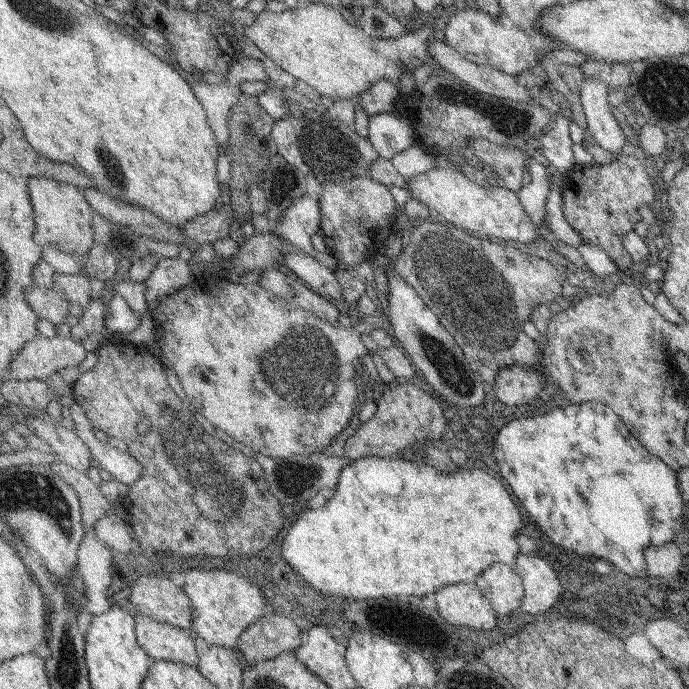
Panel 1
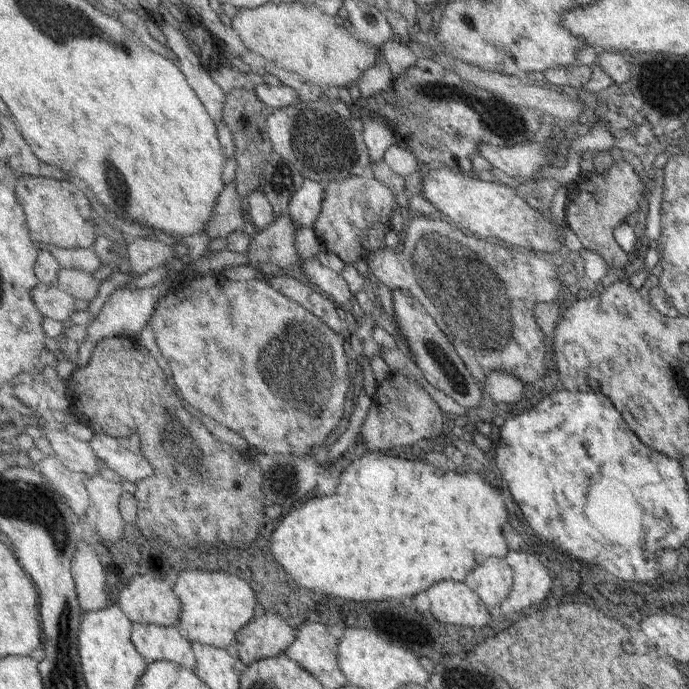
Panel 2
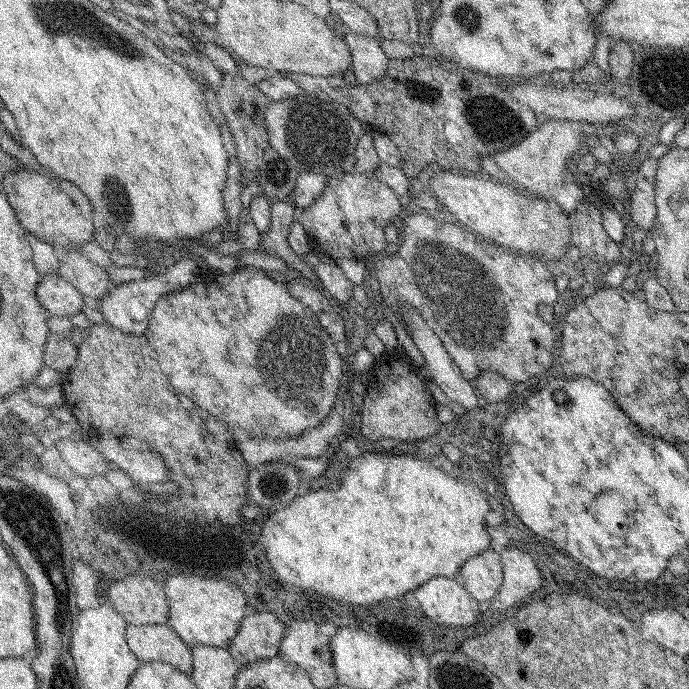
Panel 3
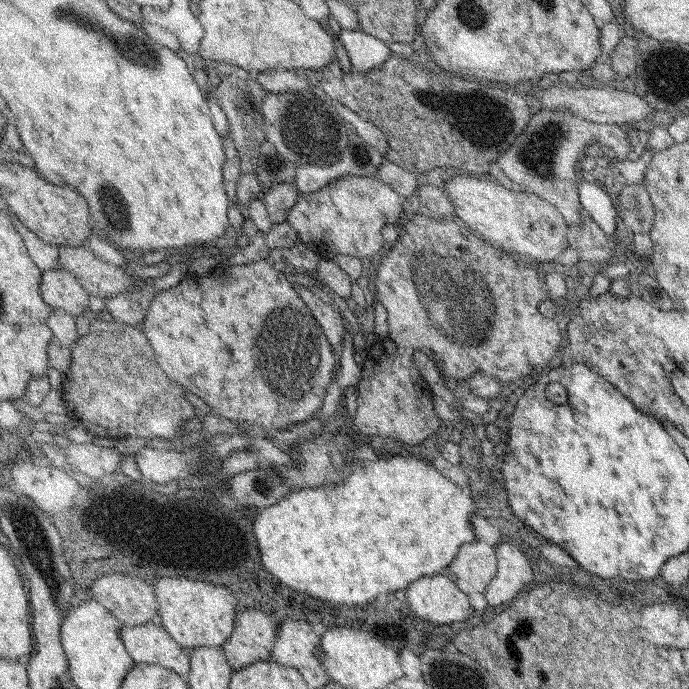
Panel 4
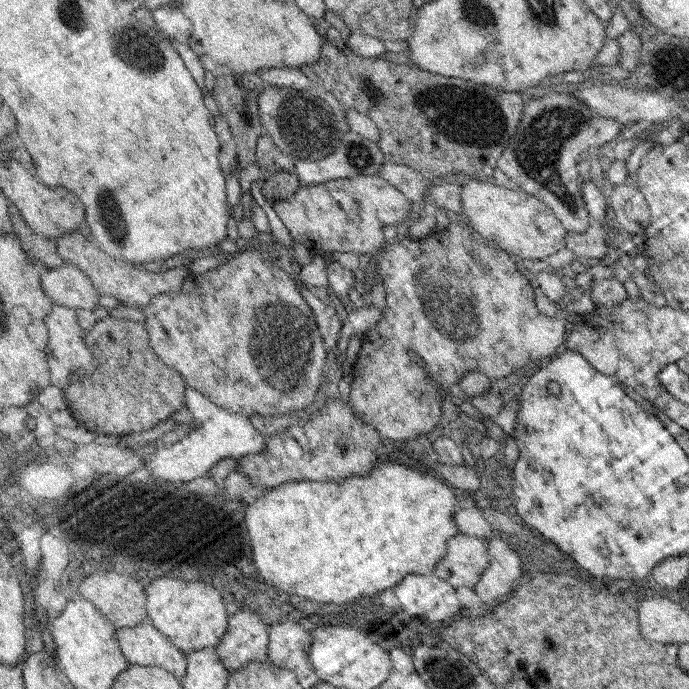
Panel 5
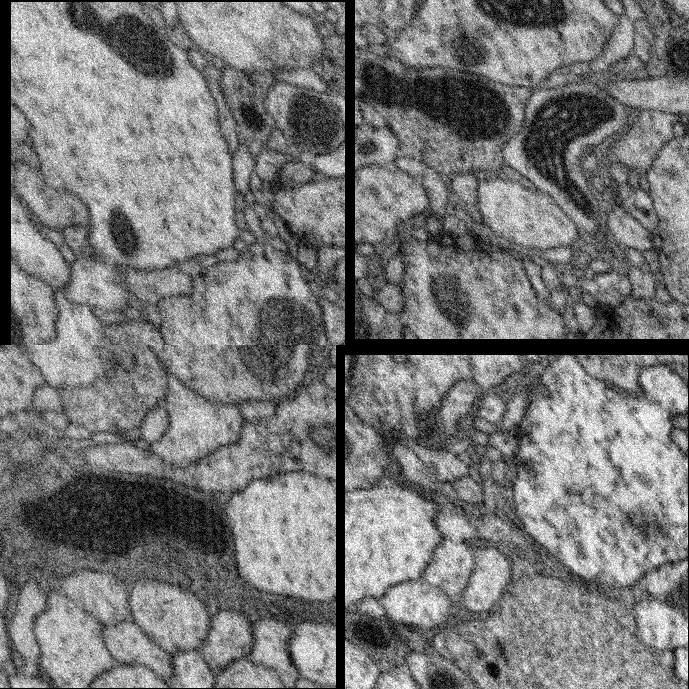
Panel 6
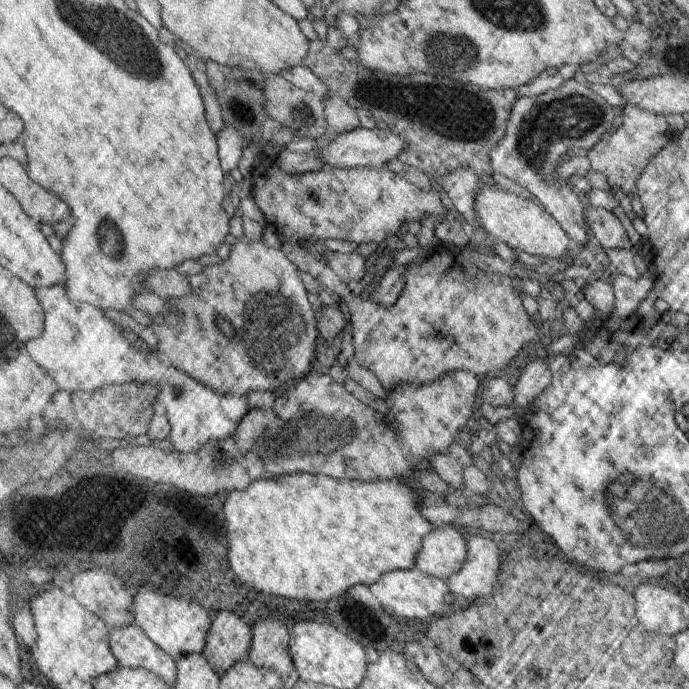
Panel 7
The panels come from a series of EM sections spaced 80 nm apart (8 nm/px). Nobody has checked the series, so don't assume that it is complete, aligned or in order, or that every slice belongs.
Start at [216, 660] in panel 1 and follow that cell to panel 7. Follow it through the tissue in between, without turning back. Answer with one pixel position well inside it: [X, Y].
[200, 686]

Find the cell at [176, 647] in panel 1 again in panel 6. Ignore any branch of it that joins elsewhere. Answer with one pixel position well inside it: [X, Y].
[132, 644]

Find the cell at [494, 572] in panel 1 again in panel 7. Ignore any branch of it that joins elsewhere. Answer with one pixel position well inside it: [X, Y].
[441, 554]

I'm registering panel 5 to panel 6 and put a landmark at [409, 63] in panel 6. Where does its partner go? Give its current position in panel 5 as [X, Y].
[399, 69]

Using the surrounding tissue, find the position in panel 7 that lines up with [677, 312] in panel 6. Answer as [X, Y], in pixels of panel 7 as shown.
[667, 318]

